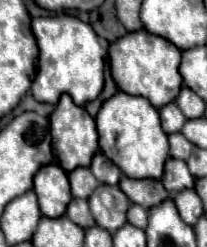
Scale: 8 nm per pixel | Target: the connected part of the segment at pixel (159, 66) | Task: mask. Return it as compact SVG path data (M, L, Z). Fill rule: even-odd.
M146 29L126 33L124 37L110 43L108 47L110 71L112 71L116 85L128 95L146 97L156 109L174 101L180 93L180 87L182 87L182 75L178 73L180 55L182 53L176 45L172 45L160 35L148 33Z

